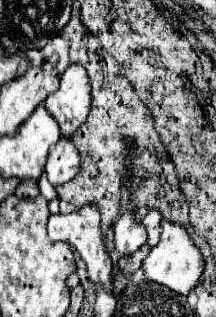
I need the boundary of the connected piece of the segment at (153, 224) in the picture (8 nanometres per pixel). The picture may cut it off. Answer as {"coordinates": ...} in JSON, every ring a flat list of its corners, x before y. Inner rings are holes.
{"coordinates":[[149,210,149,214,143,218,143,224,147,228,147,234,149,234,149,240,147,244,149,246,157,246,159,242,159,236,161,236,161,212,159,210]]}

